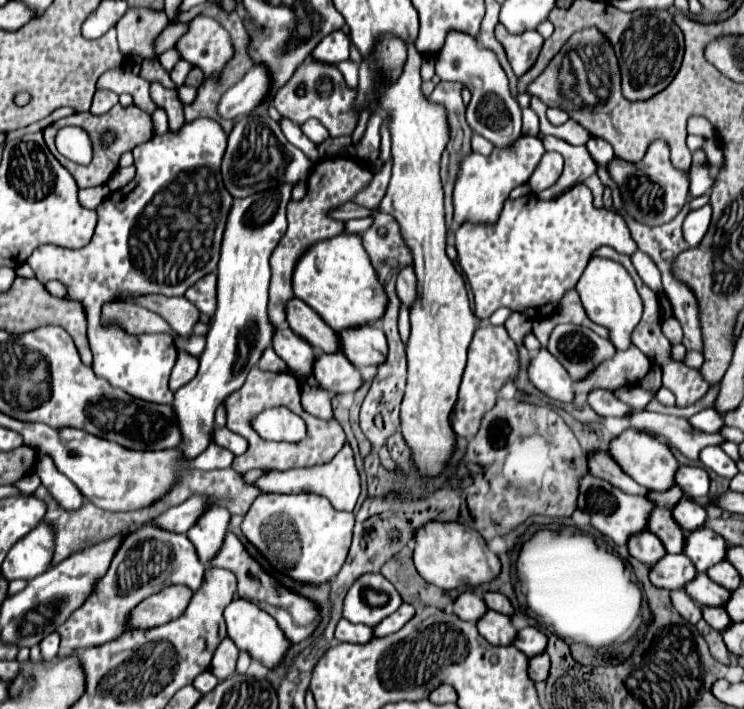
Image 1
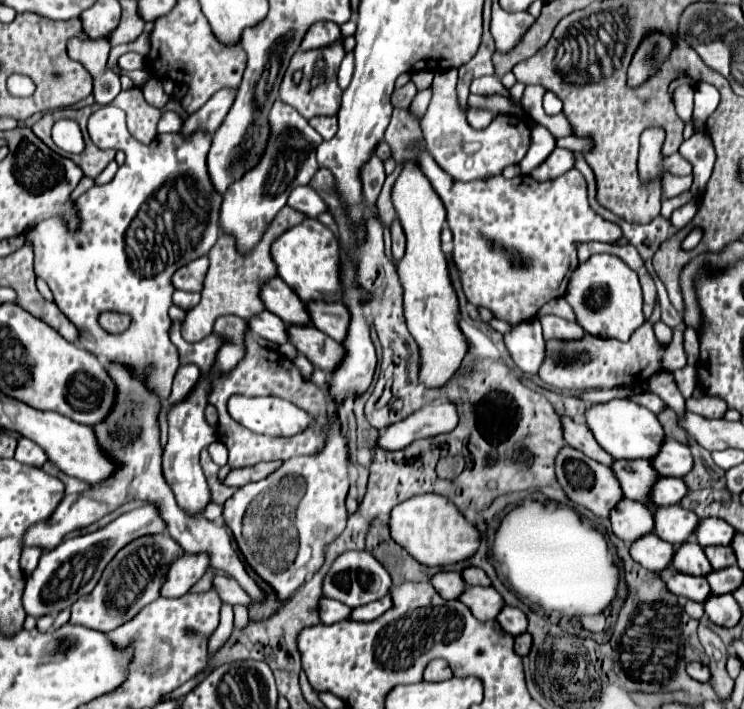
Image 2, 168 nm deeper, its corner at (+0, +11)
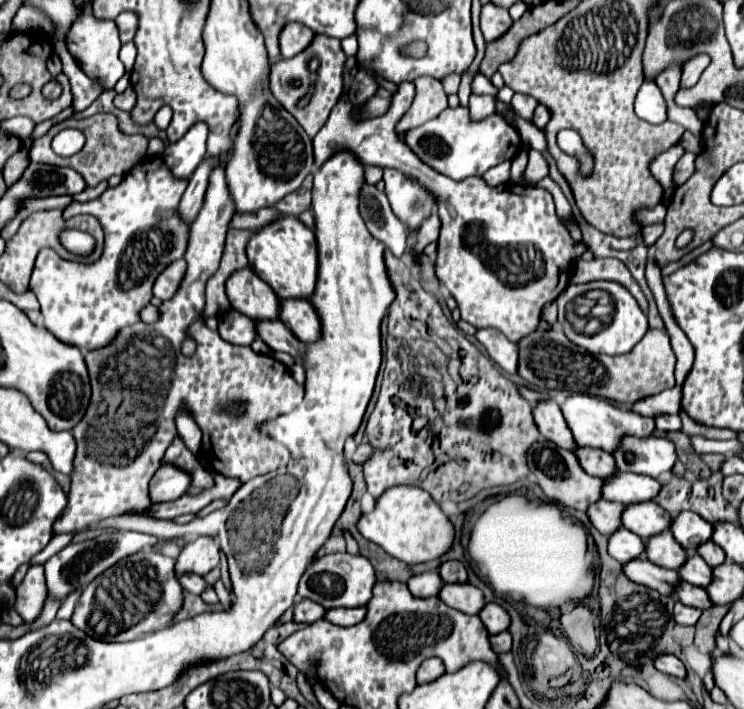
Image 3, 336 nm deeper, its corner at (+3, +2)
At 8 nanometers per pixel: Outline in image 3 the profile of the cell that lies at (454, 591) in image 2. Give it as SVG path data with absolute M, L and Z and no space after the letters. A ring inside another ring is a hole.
M433 570L433 572L421 572L421 574L415 574L411 578L411 582L407 582L411 594L415 596L437 596L441 586L443 586L443 580L439 578L439 574Z

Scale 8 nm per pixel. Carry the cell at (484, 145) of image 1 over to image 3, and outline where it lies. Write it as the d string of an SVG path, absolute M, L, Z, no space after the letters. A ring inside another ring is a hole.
M471 94L469 110L471 110L471 118L473 120L483 120L489 114L495 112L495 100L493 100L493 96L487 96L487 94L481 94L481 96L479 94Z

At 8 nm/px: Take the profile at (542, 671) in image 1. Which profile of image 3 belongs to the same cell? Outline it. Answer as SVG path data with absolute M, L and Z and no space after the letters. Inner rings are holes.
M499 632L497 636L489 636L489 642L497 654L511 650L511 634L509 632Z

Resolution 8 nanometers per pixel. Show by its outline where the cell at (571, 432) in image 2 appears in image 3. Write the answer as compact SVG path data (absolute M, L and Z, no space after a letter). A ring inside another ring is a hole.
M543 398L533 406L533 418L537 424L537 430L547 440L555 442L557 446L565 450L575 450L575 440L571 436L571 430L567 428L567 422L553 398Z

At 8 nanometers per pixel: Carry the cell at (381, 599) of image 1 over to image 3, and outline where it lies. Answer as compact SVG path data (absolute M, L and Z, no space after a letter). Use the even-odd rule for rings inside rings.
M347 552L343 554L325 554L321 558L315 558L307 572L303 574L303 578L299 580L299 590L297 594L301 598L309 598L317 604L321 604L323 608L357 608L357 606L365 606L371 600L371 590L375 586L375 572L373 566L367 558L363 556L351 556Z

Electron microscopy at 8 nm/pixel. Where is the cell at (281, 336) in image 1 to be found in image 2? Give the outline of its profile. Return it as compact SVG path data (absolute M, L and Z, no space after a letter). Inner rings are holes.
M264 311L264 313L260 313L258 317L252 317L252 319L248 321L248 325L250 325L250 329L252 329L256 335L260 335L260 337L264 337L264 339L268 339L268 341L274 341L274 343L278 343L278 345L282 345L282 343L288 341L284 321L282 321L278 315L270 313L270 311Z

